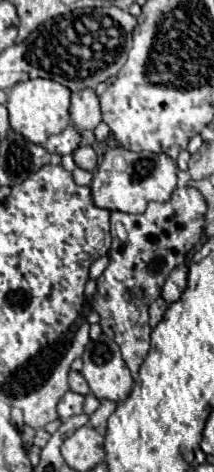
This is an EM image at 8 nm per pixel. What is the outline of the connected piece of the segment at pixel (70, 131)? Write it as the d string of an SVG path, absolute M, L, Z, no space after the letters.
M69 124L61 134L51 136L51 138L47 140L45 148L49 150L49 154L59 154L59 156L63 156L63 154L71 154L71 152L79 146L79 140L81 140L81 136L79 136L77 128Z

